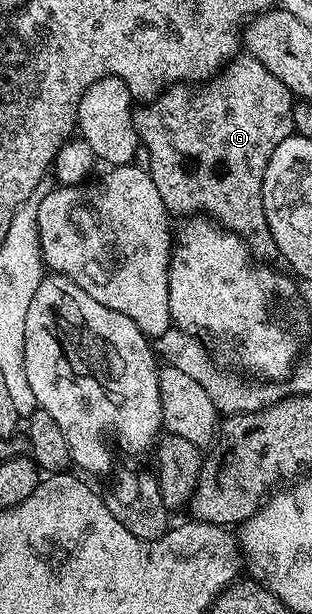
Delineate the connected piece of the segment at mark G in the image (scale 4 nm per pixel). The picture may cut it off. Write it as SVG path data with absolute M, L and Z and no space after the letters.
M239 55L217 77L212 77L209 81L199 84L197 88L186 83L174 85L160 94L154 101L139 104L134 109L134 126L138 132L141 148L144 150L144 157L146 153L147 162L145 161L145 164L148 166L150 178L152 183L156 183L156 191L160 191L160 199L164 199L164 207L167 213L171 215L177 215L177 213L186 213L182 215L205 215L217 221L222 228L236 234L249 247L250 252L254 254L259 262L273 262L278 257L278 248L276 247L276 239L272 239L268 219L264 215L264 195L262 194L264 171L268 167L268 159L272 159L272 151L276 151L276 147L280 147L280 143L284 143L284 139L288 139L294 133L292 111L294 110L295 100L294 94L288 91L288 87L284 87L284 83L280 83L280 79L276 79L276 75L272 75L272 71L268 71L268 67L264 67L264 63L260 63L255 57L249 55Z

